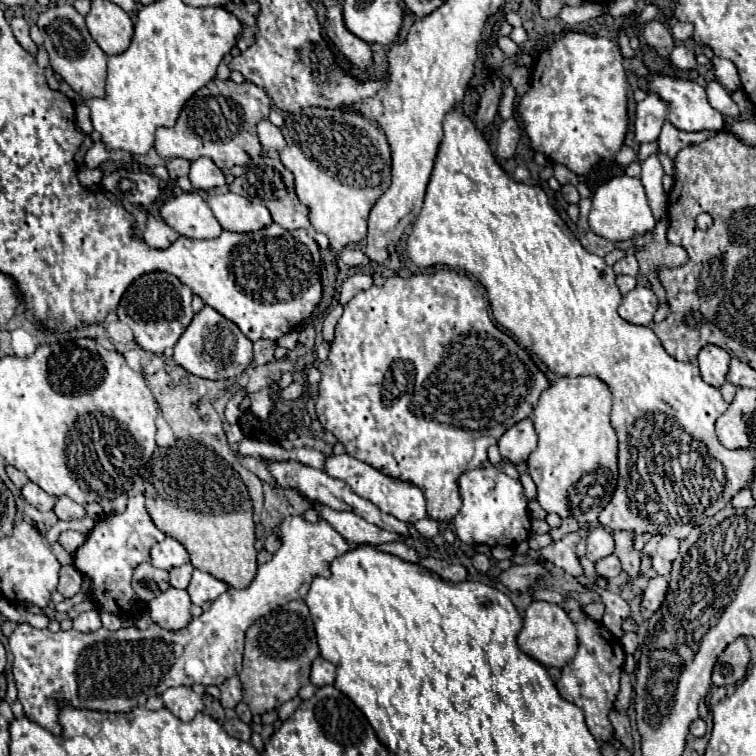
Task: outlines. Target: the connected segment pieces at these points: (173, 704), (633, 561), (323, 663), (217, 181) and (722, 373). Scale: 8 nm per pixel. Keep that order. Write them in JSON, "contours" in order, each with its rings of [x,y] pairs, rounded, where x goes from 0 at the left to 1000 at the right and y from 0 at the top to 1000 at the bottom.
{"contours":[[[[235,907],[235,910],[222,910],[220,915],[214,915],[214,926],[217,934],[235,947],[241,955],[251,955],[267,937],[267,921],[262,921],[254,910],[249,907]]],[[[812,704],[815,714],[815,735],[823,746],[823,754],[831,759],[831,770],[839,770],[839,765],[847,759],[847,733],[836,725],[839,706],[831,704]]],[[[421,868],[415,876],[413,876],[413,892],[410,892],[410,899],[415,907],[431,907],[431,905],[442,905],[442,897],[444,897],[444,884],[439,876],[429,873],[426,868]]],[[[262,209],[251,217],[251,241],[262,251],[275,251],[283,246],[296,246],[294,225],[278,209]]],[[[937,455],[923,468],[923,487],[926,487],[929,503],[947,513],[952,513],[958,508],[963,481],[966,481],[966,468],[958,460]]]]}

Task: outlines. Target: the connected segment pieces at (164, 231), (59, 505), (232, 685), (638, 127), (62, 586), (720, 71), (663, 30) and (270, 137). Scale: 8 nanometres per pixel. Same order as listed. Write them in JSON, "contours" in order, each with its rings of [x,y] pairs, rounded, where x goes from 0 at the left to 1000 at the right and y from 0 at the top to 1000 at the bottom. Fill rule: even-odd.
{"contours":[[[[198,283],[190,304],[190,320],[201,328],[222,328],[238,310],[228,304],[212,283]]],[[[79,656],[79,659],[74,661],[71,677],[74,677],[74,683],[77,683],[79,688],[95,688],[95,685],[103,688],[103,685],[111,685],[111,683],[114,683],[111,672],[108,672],[106,667],[101,667],[98,661],[93,661],[90,656]]],[[[310,894],[310,897],[302,897],[294,907],[291,907],[294,918],[291,918],[291,931],[296,937],[312,937],[312,931],[320,926],[320,907],[317,907],[317,899]]],[[[857,122],[857,127],[849,135],[844,135],[844,140],[841,140],[839,188],[844,193],[854,190],[854,188],[868,188],[878,161],[881,161],[878,135],[873,135],[873,130],[868,130],[868,124]]],[[[82,749],[79,754],[79,770],[77,770],[77,783],[85,791],[95,791],[98,786],[103,786],[108,778],[108,759],[95,749]]],[[[944,77],[944,93],[947,93],[947,103],[952,106],[952,111],[971,122],[979,116],[979,103],[976,103],[976,93],[974,87],[966,82],[966,79],[958,79],[958,77]]],[[[870,26],[857,29],[852,34],[852,50],[873,74],[886,74],[886,69],[892,63],[892,50],[876,29],[870,29]]],[[[344,159],[341,161],[341,183],[344,183],[344,190],[349,198],[373,198],[378,193],[378,185],[373,180],[373,172],[368,167],[362,167],[357,159]]]]}

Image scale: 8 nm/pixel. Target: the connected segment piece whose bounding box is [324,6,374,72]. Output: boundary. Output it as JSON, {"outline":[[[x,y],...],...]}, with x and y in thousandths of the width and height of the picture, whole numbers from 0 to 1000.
{"outline":[[[437,8],[431,16],[431,29],[429,29],[431,48],[437,56],[444,61],[447,69],[474,93],[487,95],[487,87],[495,82],[492,79],[492,66],[489,58],[479,56],[468,45],[463,45],[452,29],[452,11],[450,8]]]}

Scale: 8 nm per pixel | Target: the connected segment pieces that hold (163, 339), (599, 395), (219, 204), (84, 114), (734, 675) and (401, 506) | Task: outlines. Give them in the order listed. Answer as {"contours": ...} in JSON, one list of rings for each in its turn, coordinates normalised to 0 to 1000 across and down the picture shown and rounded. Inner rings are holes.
{"contours":[[[[201,360],[185,365],[164,389],[156,402],[156,421],[169,429],[177,439],[177,450],[185,460],[201,468],[225,466],[249,429],[257,421],[254,413],[254,384],[243,378],[233,365],[220,360]]],[[[783,497],[741,500],[714,521],[704,545],[712,593],[698,603],[698,627],[712,646],[709,661],[725,680],[762,685],[767,696],[788,690],[815,646],[815,571],[807,563],[810,524]]],[[[310,254],[278,259],[275,272],[280,275],[291,299],[304,307],[339,307],[360,296],[352,272],[315,259]]],[[[114,138],[101,140],[101,164],[108,169],[111,177],[122,177],[122,161],[119,161],[119,143]]],[[[979,841],[968,852],[963,852],[960,860],[950,868],[942,889],[942,902],[947,907],[976,905],[987,892],[989,876],[992,876],[992,860],[987,854],[987,847]]],[[[450,601],[450,603],[434,603],[429,611],[429,624],[439,632],[447,632],[452,638],[458,638],[474,656],[489,661],[492,667],[497,667],[505,677],[524,683],[532,690],[548,693],[556,685],[563,685],[563,661],[556,646],[550,646],[548,640],[537,640],[529,635],[521,635],[516,630],[508,630],[505,624],[500,624],[497,619],[492,619],[484,611],[476,611],[460,601]]]]}

